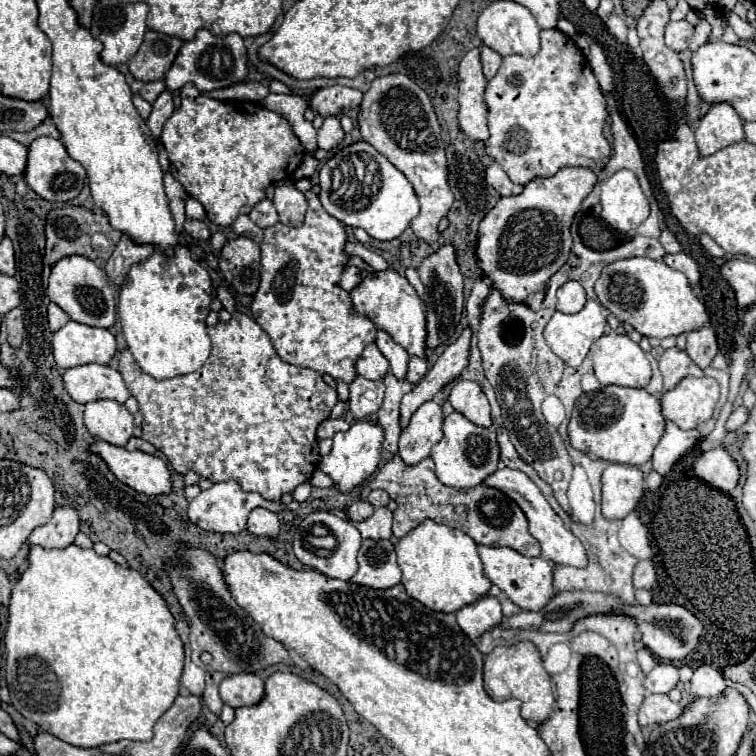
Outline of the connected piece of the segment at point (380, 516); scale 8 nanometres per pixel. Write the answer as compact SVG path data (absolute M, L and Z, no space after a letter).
M378 507L374 515L366 521L356 523L362 539L390 539L392 537L392 511L388 507Z

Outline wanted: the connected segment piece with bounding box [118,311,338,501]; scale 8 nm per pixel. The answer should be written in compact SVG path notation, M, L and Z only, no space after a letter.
M240 311L234 313L228 323L208 327L208 335L212 339L208 361L194 373L164 381L146 375L128 349L120 353L118 371L122 373L130 395L136 397L144 417L142 439L162 451L172 469L180 475L196 471L200 477L214 483L234 479L248 493L252 491L268 501L280 501L284 493L292 493L316 471L320 463L316 429L328 419L332 407L338 403L336 389L326 385L318 371L282 361L262 327Z

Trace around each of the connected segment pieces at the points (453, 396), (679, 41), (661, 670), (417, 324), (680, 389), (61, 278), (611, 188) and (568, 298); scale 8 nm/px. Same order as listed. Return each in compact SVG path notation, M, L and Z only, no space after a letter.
M460 379L452 387L448 401L452 403L454 411L462 413L472 423L476 423L480 427L490 427L492 425L492 421L490 421L490 405L488 405L488 399L486 399L486 395L484 395L484 391L480 389L478 383Z
M682 19L682 21L670 21L666 25L666 45L674 51L686 51L688 49L688 43L694 35L694 27Z
M658 663L644 679L650 693L670 693L678 683L678 669L672 663Z
M394 267L386 271L366 273L360 271L360 285L350 291L352 309L362 317L368 317L378 329L384 329L398 345L402 345L410 355L426 357L426 317L424 317L424 303L416 295L416 289L408 283L404 275L400 275Z
M664 375L662 379L663 390L651 395L657 399L662 396L662 413L666 419L674 421L680 429L696 429L712 417L720 397L716 379L684 377L672 391L664 391Z
M68 255L62 257L50 273L48 283L48 297L64 309L72 321L92 325L92 327L110 327L116 319L116 303L114 303L114 291L104 281L104 271L92 261L82 255Z
M628 169L614 173L602 183L600 205L600 217L620 233L636 229L650 215L650 205L640 189L638 177Z
M566 281L558 289L558 305L560 313L578 313L586 305L586 291L578 281Z

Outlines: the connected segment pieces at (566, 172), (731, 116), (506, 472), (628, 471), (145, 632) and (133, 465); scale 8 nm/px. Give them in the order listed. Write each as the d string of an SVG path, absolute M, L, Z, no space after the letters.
M564 167L552 177L538 177L524 185L520 195L500 197L494 209L486 213L478 229L478 267L486 277L494 281L494 289L500 289L506 301L526 301L528 295L544 291L548 279L568 261L572 249L570 225L574 215L580 211L582 201L590 195L594 185L598 183L598 175L588 167Z
M728 103L712 105L704 119L696 129L696 145L702 157L710 157L712 153L734 145L736 141L744 141L742 119Z
M498 467L496 473L492 473L492 475L488 475L484 479L484 485L494 487L494 489L500 489L504 495L508 495L512 501L516 501L516 505L520 505L520 509L528 517L530 535L534 539L538 539L538 543L542 545L542 553L540 547L540 555L538 557L546 559L548 563L560 563L560 565L572 565L572 567L586 567L586 551L584 551L582 543L564 527L562 519L552 511L552 507L548 505L548 501L544 499L544 495L540 493L540 489L532 483L532 479L526 473L514 471L514 469L508 469L508 467Z
M610 463L604 469L604 473L602 473L602 515L606 519L620 519L620 527L622 527L622 521L628 517L628 513L636 513L636 507L642 495L644 495L644 473L638 467L622 465L622 463Z
M34 545L28 555L28 567L12 587L10 607L8 607L8 627L4 635L6 647L6 681L10 689L12 705L30 721L34 721L42 731L70 743L76 747L98 747L104 743L114 743L120 739L150 741L152 727L160 715L174 703L180 687L182 667L184 667L184 645L176 631L176 621L164 601L164 597L142 577L140 571L128 565L118 565L106 555L96 555L94 549L84 549L78 545L68 545L64 549L44 549Z
M96 439L88 445L90 453L100 453L110 471L128 487L144 495L160 495L172 491L170 471L166 461L142 451L128 451L106 441Z

